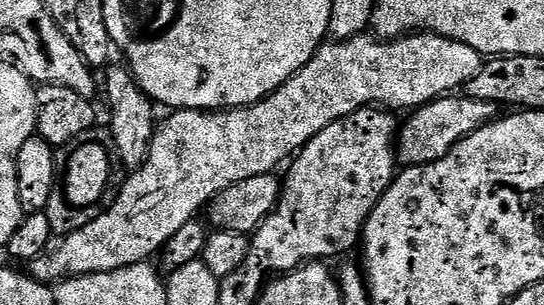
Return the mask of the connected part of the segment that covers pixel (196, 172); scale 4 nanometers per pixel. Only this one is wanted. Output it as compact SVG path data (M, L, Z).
M414 31L404 37L396 39L378 39L373 35L360 35L350 38L347 41L339 41L336 43L322 44L317 53L297 72L291 79L287 79L287 83L283 83L269 97L264 97L262 101L257 101L254 105L244 105L242 109L227 109L224 111L206 111L203 109L179 109L170 112L169 118L166 121L162 120L157 126L157 130L153 132L153 142L149 148L149 154L141 168L130 172L129 178L125 181L125 186L121 189L121 194L117 197L117 202L108 210L107 208L101 212L99 217L93 222L87 223L85 227L80 227L73 234L66 236L61 246L54 251L46 251L41 256L34 258L28 262L28 272L37 281L46 283L60 283L71 277L82 277L83 275L91 275L92 273L114 273L123 267L131 267L132 265L140 265L148 262L150 259L156 258L162 252L165 244L172 238L177 231L182 231L183 227L191 220L198 216L197 212L204 210L209 202L213 200L215 195L219 195L219 191L227 191L227 187L231 187L235 183L243 183L247 179L255 179L255 175L263 175L264 173L273 173L276 170L276 165L284 166L294 155L301 152L301 149L311 139L315 139L315 135L319 135L319 131L323 131L327 127L331 127L331 123L335 123L344 117L350 117L355 111L366 107L380 107L386 111L398 111L397 109L405 109L404 111L412 111L420 109L426 105L428 101L436 101L438 97L456 94L458 91L464 90L471 79L475 79L475 75L479 75L483 64L482 54L475 51L475 47L467 47L467 43L459 43L453 39L441 37L438 33L430 33L428 31Z

